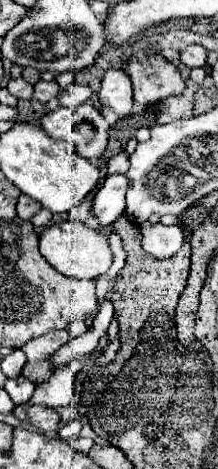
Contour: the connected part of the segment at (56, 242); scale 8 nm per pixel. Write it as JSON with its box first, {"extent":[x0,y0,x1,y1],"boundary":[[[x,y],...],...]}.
{"extent":[40,220,112,280],"boundary":[[[66,220],[48,226],[40,236],[40,252],[58,272],[78,280],[98,278],[106,274],[112,266],[112,250],[108,238],[102,232],[88,228],[84,222],[78,220]]]}

